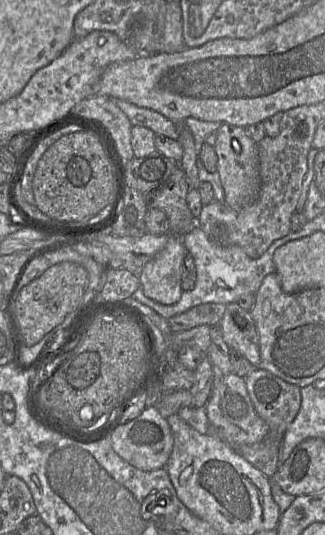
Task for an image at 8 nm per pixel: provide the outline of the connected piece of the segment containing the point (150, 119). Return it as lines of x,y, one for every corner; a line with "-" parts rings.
111,98
111,100
127,115
133,126
146,127
156,135
178,140
178,127
164,115
152,109
138,107
119,98

